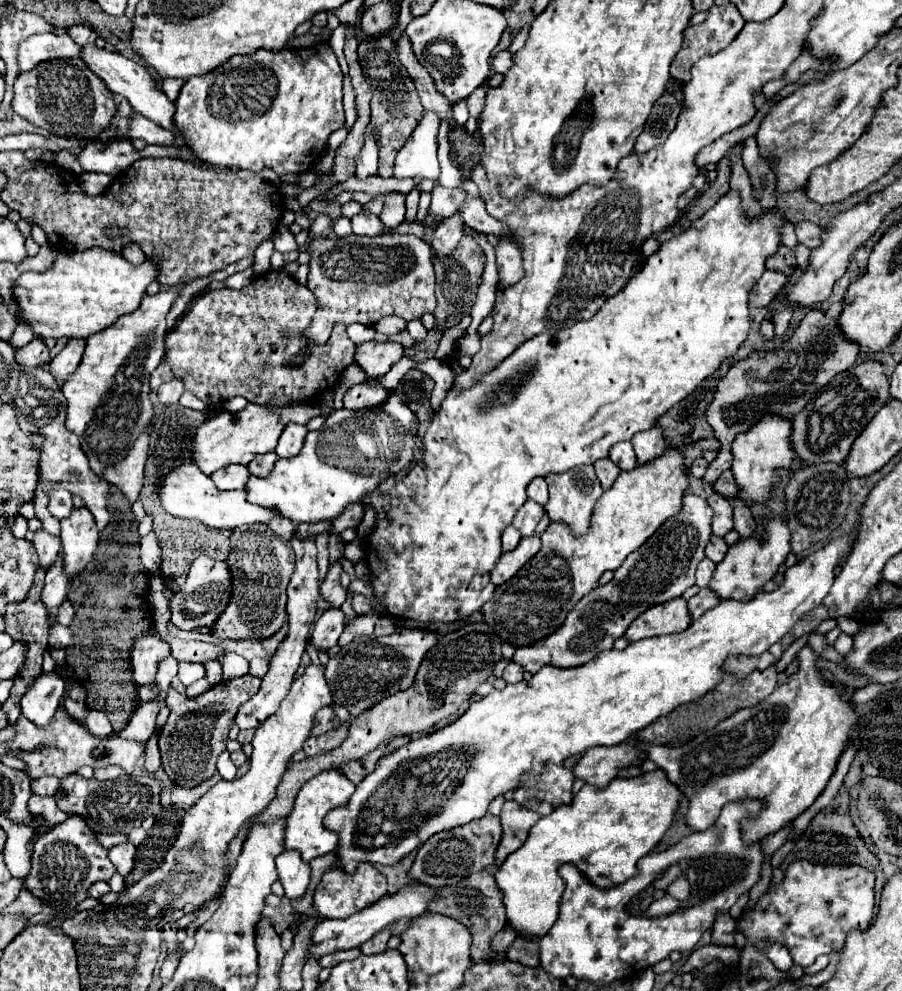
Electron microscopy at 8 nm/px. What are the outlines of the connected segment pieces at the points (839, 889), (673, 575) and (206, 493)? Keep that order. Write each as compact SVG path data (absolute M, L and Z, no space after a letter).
M807 860L793 862L783 882L763 894L753 910L742 912L738 923L729 912L719 914L713 926L713 944L734 946L734 932L741 930L751 944L761 938L781 942L789 948L793 962L799 966L811 966L819 954L829 954L843 948L849 930L865 930L873 918L873 886L875 876L865 868L853 864L849 868L833 868L811 864Z
M687 494L683 498L683 508L675 518L669 518L639 550L631 552L625 562L613 572L613 580L605 586L597 586L593 588L589 594L585 594L575 606L573 610L567 614L565 622L557 628L557 632L545 636L543 640L537 640L529 646L519 646L513 654L513 660L517 664L523 666L523 670L529 672L537 672L541 670L541 666L545 664L553 664L559 668L573 668L579 664L585 664L589 660L593 660L601 650L611 650L613 642L625 634L625 630L629 628L629 624L647 608L651 608L655 602L667 602L673 600L677 596L681 596L689 586L695 584L695 568L697 564L705 558L705 546L711 538L711 520L713 520L713 510L709 508L709 504L701 498L701 496L691 496Z
M183 464L175 468L175 472L169 472L169 476L161 482L161 500L163 508L179 518L195 518L207 524L209 528L229 528L235 530L237 526L249 526L249 524L271 524L273 518L281 516L277 508L263 508L257 504L247 502L247 490L219 490L211 476L203 474L195 464Z

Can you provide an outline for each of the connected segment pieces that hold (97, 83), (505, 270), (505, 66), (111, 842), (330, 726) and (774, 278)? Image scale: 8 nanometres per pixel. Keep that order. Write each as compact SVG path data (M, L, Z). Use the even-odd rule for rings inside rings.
M81 58L45 60L31 72L21 72L17 76L13 110L55 136L89 142L111 126L111 120L117 114L117 100Z
M501 236L497 246L497 268L499 268L499 282L515 284L515 280L521 278L523 264L521 264L521 252L517 250L515 242L509 236Z
M503 50L503 52L499 52L499 54L493 58L493 68L495 68L495 72L499 72L499 74L505 74L511 66L513 66L513 56L511 56L509 50Z
M97 834L97 836L99 836L99 840L105 848L113 848L113 846L123 844L123 842L129 840L125 834Z
M325 706L321 708L321 712L317 712L317 720L315 720L315 726L313 726L313 736L321 736L329 730L335 730L339 728L341 722L335 714L335 708L333 706Z
M767 270L759 280L757 284L753 286L751 294L749 294L749 306L769 306L769 302L781 292L781 288L785 286L787 282L787 276L783 272L771 272Z

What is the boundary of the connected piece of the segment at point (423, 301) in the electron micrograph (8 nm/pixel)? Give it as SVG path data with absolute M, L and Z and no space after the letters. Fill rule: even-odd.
M379 234L379 236L343 236L343 238L317 238L309 244L313 260L309 262L309 282L307 288L317 296L319 310L313 316L311 324L303 332L307 340L313 344L325 344L329 340L329 332L333 324L341 322L345 326L359 322L365 326L375 326L381 316L397 314L403 320L411 322L421 318L425 312L435 310L435 274L433 274L432 249L425 240L407 234Z

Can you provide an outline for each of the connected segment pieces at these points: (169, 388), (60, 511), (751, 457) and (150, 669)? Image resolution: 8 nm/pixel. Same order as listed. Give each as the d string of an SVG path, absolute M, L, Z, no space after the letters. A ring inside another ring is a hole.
M173 378L173 380L167 382L167 384L163 384L163 386L157 390L157 396L159 396L159 402L161 402L161 404L177 404L179 398L181 398L181 394L183 394L183 384L181 384L181 380L177 380L177 378Z
M55 496L55 498L51 498L49 512L51 512L55 518L63 520L63 518L67 518L67 516L73 512L73 506L61 506L61 500Z
M767 416L767 420L757 422L749 432L737 436L733 442L733 466L731 472L739 486L739 496L749 502L765 502L769 498L771 486L777 482L775 468L787 468L793 464L793 450L789 448L791 422L781 420L781 416Z
M139 636L131 650L133 682L139 686L153 684L159 662L165 660L169 654L171 654L169 644L163 642L159 636Z

